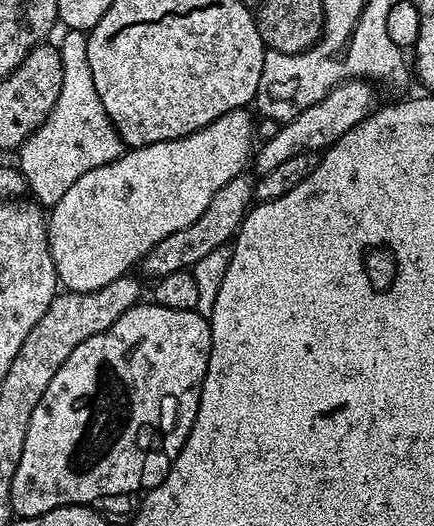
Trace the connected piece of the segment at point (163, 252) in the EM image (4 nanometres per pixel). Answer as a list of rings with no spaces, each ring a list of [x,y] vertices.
[[[240,174],[232,178],[224,188],[217,190],[217,194],[213,194],[213,202],[205,206],[205,214],[201,214],[201,218],[193,222],[193,226],[185,226],[185,230],[176,230],[169,234],[169,238],[161,238],[157,246],[144,254],[141,261],[144,274],[151,276],[150,278],[158,278],[165,274],[194,269],[195,264],[205,258],[205,254],[224,247],[234,237],[252,207],[254,195],[252,177]]]

